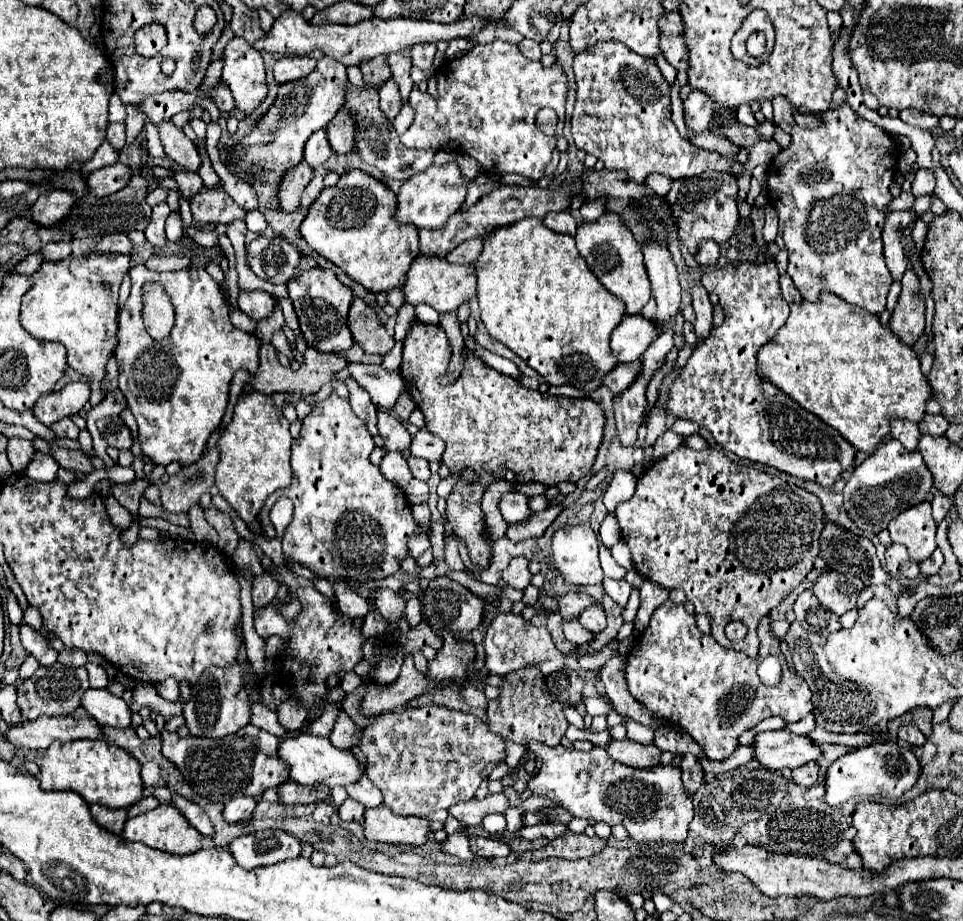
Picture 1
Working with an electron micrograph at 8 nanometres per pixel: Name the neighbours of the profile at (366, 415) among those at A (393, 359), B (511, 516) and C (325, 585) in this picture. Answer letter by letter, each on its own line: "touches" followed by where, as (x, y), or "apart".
A: apart
B: apart
C: apart

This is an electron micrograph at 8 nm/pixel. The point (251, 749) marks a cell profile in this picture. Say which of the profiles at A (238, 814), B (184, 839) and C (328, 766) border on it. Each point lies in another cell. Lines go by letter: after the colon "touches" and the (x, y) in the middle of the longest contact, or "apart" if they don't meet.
A: touches (240, 795)
B: apart
C: touches (282, 760)

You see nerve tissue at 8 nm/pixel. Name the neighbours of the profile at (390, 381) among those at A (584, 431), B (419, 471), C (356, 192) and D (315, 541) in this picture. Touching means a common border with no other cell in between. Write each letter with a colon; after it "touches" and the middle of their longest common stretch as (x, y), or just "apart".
A: touches (402, 379)
B: apart
C: apart
D: apart

